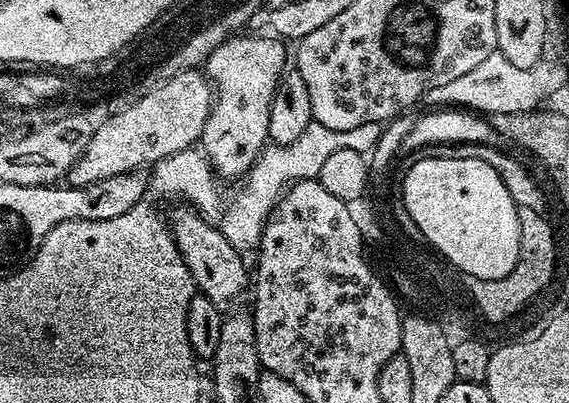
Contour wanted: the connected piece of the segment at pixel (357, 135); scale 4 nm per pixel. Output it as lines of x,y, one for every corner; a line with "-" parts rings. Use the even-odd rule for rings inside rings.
311,120
308,128
297,140
287,146
267,145
266,149
254,162
254,166
246,173
244,184
234,194
234,203
227,208
226,214
239,222
238,230
229,231
228,237
239,252
257,251
260,236
264,232
264,224
273,212
278,199
286,192
286,188
302,178
317,178
321,166
340,148
352,148
369,152
374,149
376,140
380,140
383,123
360,124
360,128
352,128
348,132
336,132
332,128
324,128
324,124

